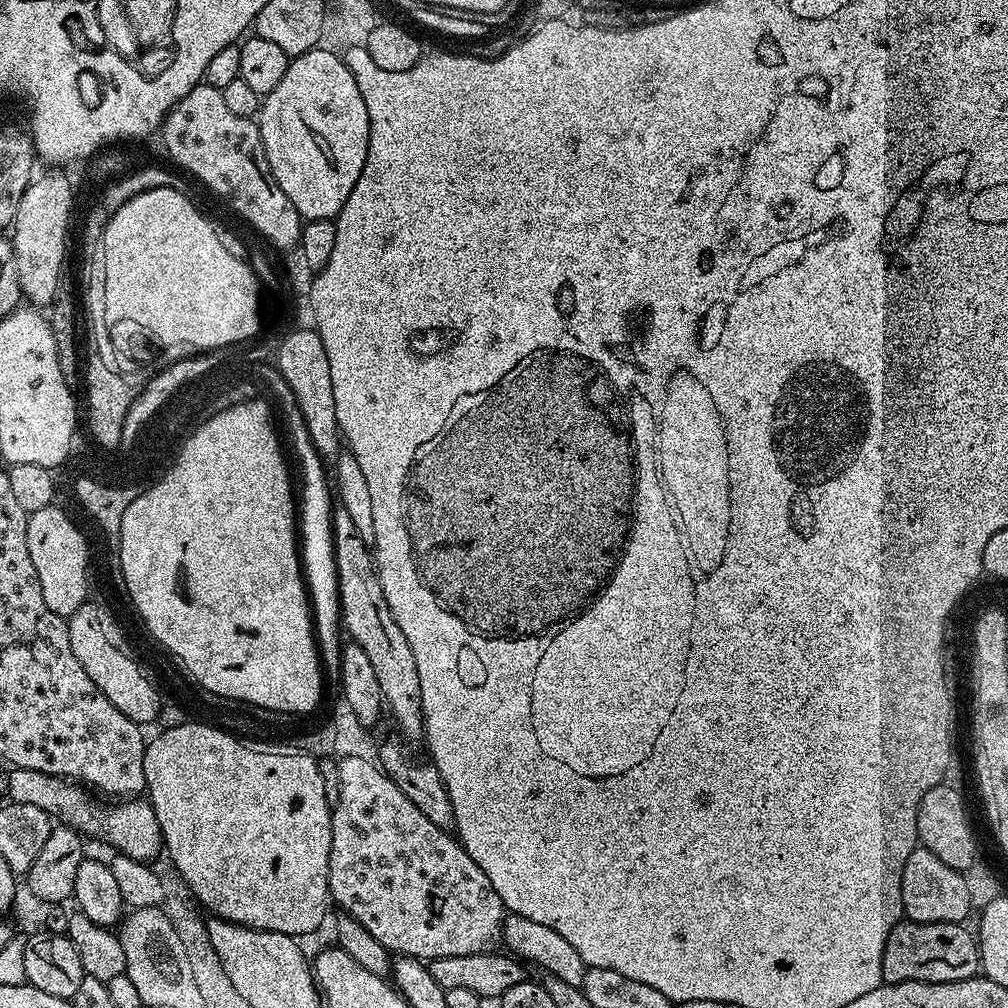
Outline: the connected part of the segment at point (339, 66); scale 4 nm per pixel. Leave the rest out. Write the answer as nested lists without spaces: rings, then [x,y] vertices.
[[[318,47],[311,48],[301,56],[291,57],[282,82],[274,86],[269,96],[263,97],[258,113],[260,137],[264,153],[276,185],[294,202],[301,217],[309,220],[330,220],[339,216],[362,166],[366,166],[368,139],[370,138],[370,118],[366,102],[362,102],[362,90],[354,82],[354,74],[344,64],[343,55]]]

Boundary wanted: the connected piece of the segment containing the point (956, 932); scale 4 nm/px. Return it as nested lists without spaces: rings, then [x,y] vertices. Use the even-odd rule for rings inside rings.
[[[901,922],[890,930],[882,954],[882,981],[886,984],[901,984],[917,980],[929,986],[939,986],[942,982],[968,980],[981,971],[980,946],[975,935],[972,936],[959,924],[917,924]]]

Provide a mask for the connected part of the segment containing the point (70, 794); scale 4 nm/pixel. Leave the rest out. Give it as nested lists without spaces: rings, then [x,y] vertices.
[[[9,767],[8,771],[8,796],[7,799],[14,803],[30,803],[31,806],[38,806],[48,812],[49,816],[57,821],[63,822],[67,827],[76,829],[85,837],[96,837],[104,840],[117,853],[129,856],[132,859],[152,862],[156,855],[161,855],[164,848],[164,839],[158,826],[158,818],[154,814],[151,804],[144,798],[124,798],[119,802],[108,802],[112,804],[99,804],[95,795],[87,796],[81,785],[76,782],[69,782],[63,776],[51,776],[42,770],[26,770],[25,768]]]

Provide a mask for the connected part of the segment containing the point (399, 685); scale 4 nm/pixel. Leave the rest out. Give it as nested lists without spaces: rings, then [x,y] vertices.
[[[337,507],[332,513],[332,538],[343,631],[348,631],[350,640],[362,647],[370,658],[383,703],[388,712],[392,711],[397,730],[406,739],[419,741],[424,731],[424,711],[420,701],[422,686],[418,682],[418,662],[414,662],[414,650],[410,650],[406,634],[398,630],[398,622],[394,622],[394,614],[390,614],[380,577],[376,575],[376,562],[370,545],[360,537],[344,508]]]

